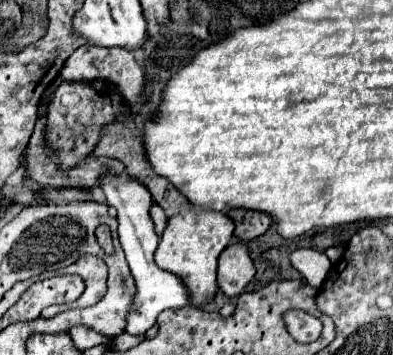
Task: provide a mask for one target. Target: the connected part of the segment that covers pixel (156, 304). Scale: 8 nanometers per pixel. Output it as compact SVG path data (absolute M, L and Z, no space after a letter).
M112 171L102 175L98 187L104 191L108 205L116 207L116 211L118 211L120 243L122 243L122 249L126 251L126 261L130 265L130 273L138 287L138 293L134 297L134 311L128 313L126 331L130 335L144 335L156 323L156 317L164 309L178 309L178 307L190 305L188 287L178 275L160 269L154 261L154 253L158 247L158 235L156 235L154 223L150 219L150 207L152 207L150 191L138 179L134 179L134 177L124 179Z

